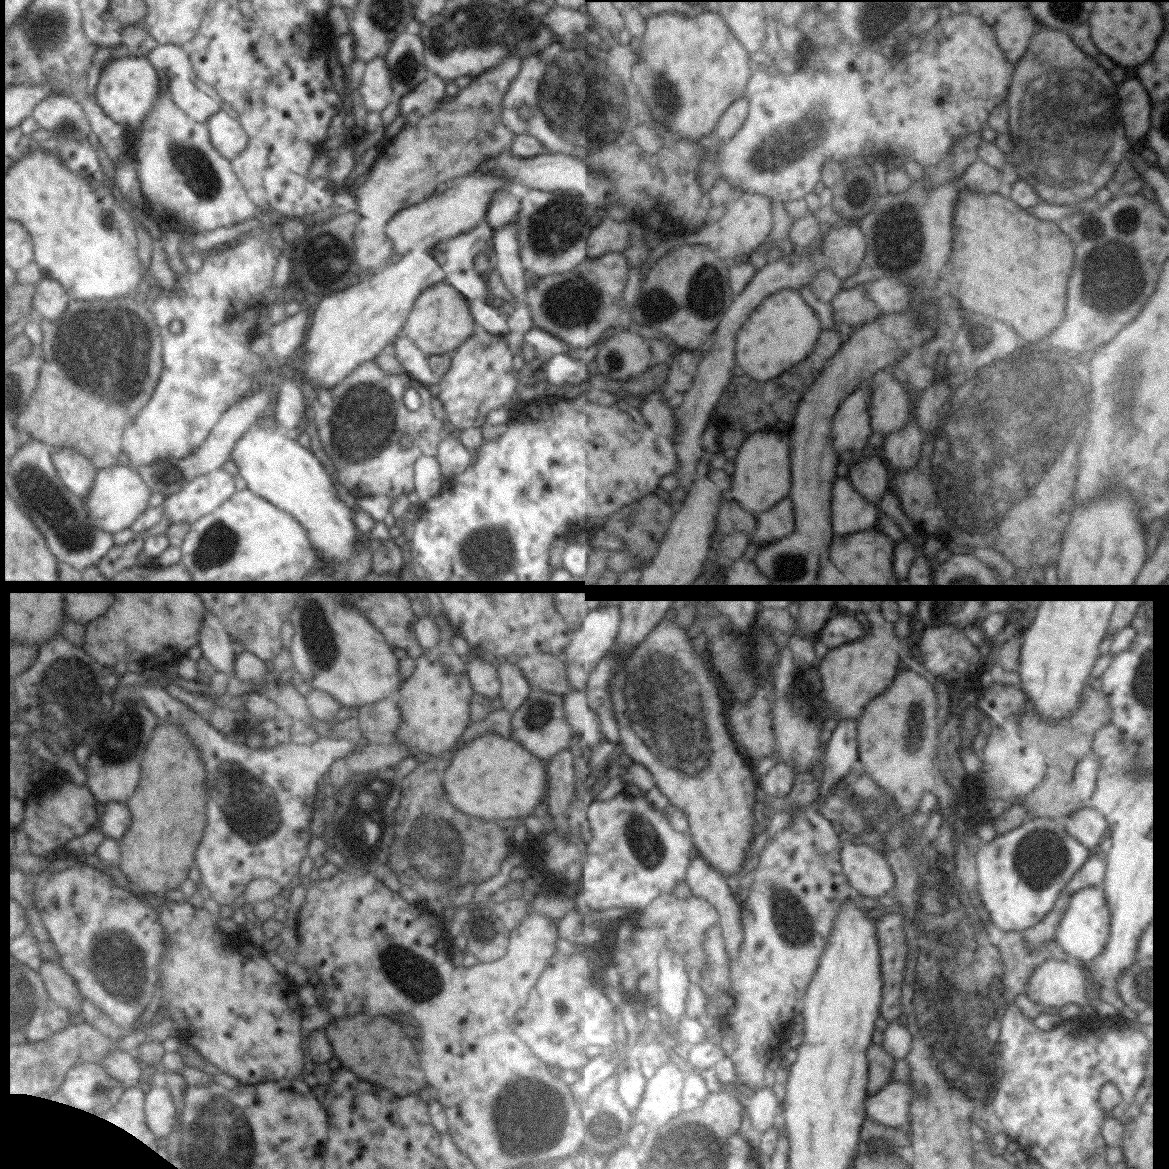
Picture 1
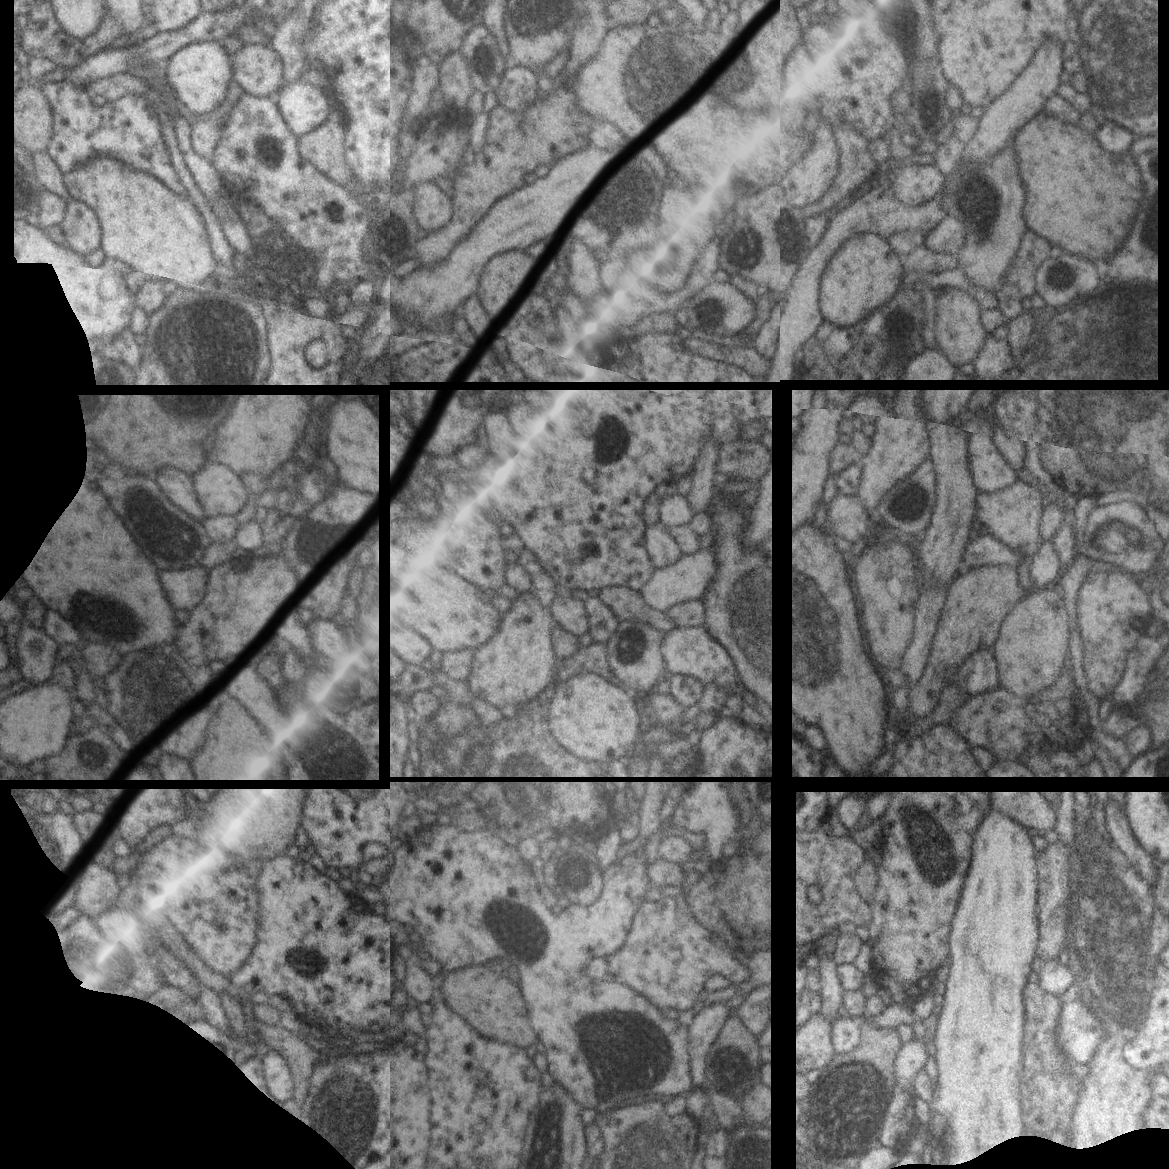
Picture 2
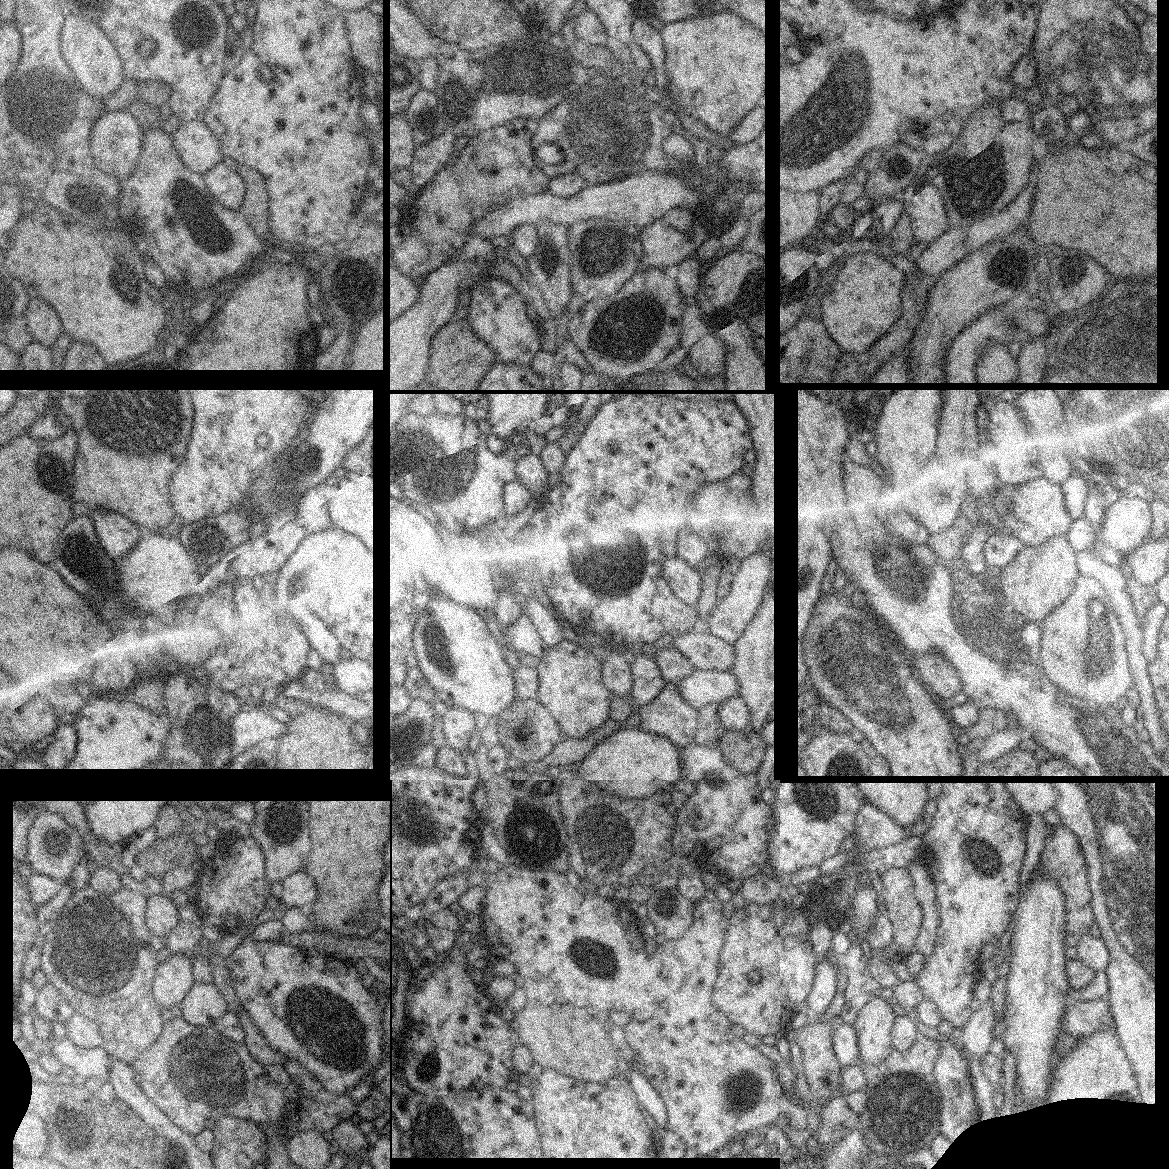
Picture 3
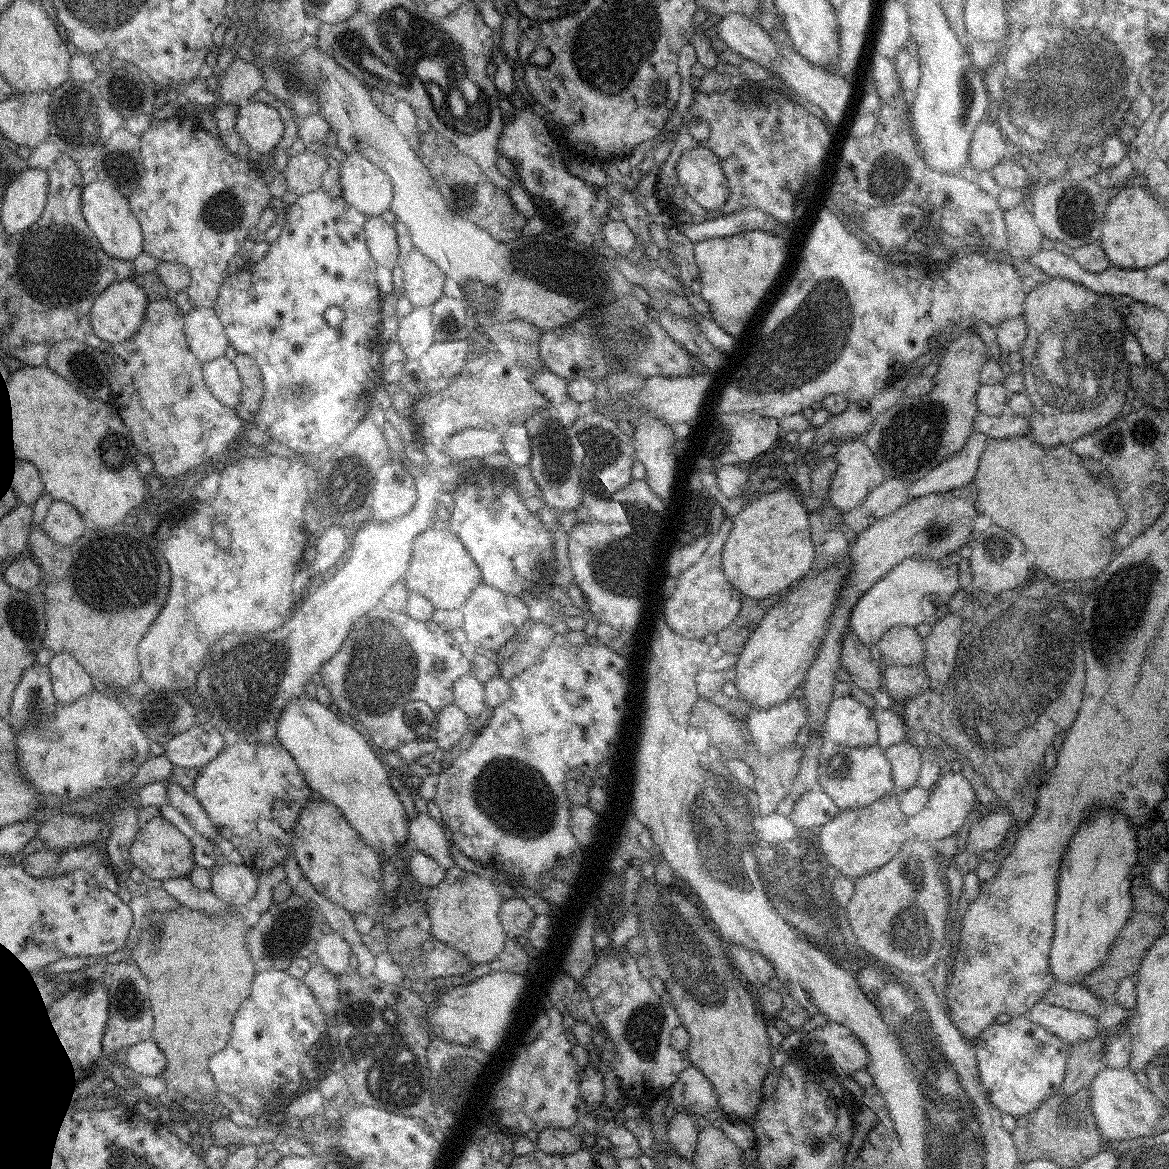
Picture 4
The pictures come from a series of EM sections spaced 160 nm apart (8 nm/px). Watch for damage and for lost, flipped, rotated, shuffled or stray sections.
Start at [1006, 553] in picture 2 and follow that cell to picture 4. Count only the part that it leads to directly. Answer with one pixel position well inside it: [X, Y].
[814, 809]

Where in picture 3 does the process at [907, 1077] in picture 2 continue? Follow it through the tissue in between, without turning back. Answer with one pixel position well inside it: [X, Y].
[977, 1037]

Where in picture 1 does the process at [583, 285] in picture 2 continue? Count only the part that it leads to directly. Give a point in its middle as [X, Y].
[506, 246]

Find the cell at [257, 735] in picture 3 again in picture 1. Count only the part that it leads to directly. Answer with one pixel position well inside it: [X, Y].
[262, 801]

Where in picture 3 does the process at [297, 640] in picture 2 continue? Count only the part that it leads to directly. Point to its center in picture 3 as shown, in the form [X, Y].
[321, 637]

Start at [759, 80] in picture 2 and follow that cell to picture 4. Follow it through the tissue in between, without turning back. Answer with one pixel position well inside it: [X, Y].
[756, 283]

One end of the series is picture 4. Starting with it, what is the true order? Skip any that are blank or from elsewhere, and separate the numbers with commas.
4, 3, 1, 2

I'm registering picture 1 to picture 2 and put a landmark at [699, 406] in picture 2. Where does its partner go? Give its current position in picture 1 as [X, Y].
[606, 462]

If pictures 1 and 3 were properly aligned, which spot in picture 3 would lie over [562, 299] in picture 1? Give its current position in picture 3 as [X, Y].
[613, 329]

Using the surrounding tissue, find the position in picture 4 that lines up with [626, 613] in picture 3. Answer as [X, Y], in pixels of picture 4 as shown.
[533, 856]

